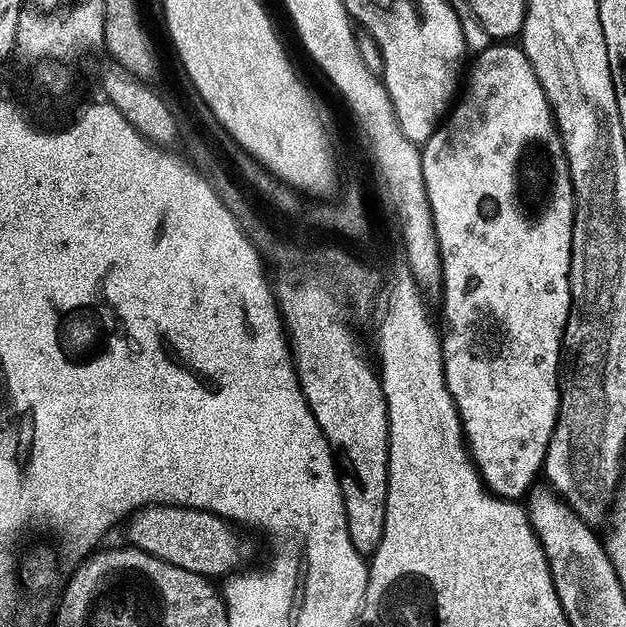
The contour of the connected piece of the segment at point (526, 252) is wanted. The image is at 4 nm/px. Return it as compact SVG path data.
M493 42L488 48L479 53L477 60L473 64L473 69L469 72L469 81L464 81L463 91L460 93L459 99L452 105L451 111L444 117L442 123L437 125L437 128L431 134L431 138L425 141L421 148L421 165L423 166L423 178L425 179L425 189L427 190L427 198L429 199L429 209L433 215L433 229L437 235L437 248L441 252L441 286L440 291L445 292L445 318L449 329L444 329L443 339L441 342L441 353L445 359L445 381L449 387L449 392L453 396L453 401L457 407L457 413L461 416L461 430L465 434L465 443L469 450L469 455L473 457L473 463L476 464L478 472L481 474L482 480L485 482L486 488L490 492L494 492L496 496L502 496L504 500L520 501L534 487L533 479L539 476L542 471L545 455L549 449L551 442L551 434L555 430L555 422L557 421L557 411L559 410L559 398L561 397L561 386L559 383L559 369L561 366L561 340L565 336L565 323L569 317L569 267L571 266L571 234L573 233L573 211L575 210L575 202L573 201L573 183L571 182L571 174L569 173L569 163L565 157L563 150L563 142L561 135L557 129L556 122L553 121L553 111L549 108L547 98L543 94L543 86L539 82L539 78L535 78L535 70L531 70L531 62L525 57L525 53L520 47L513 42Z

